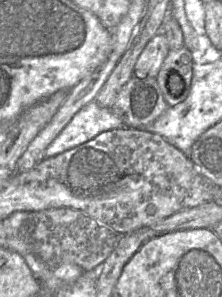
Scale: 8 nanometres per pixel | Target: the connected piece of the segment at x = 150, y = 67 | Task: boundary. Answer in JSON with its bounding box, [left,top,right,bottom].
[133,32,169,78]

